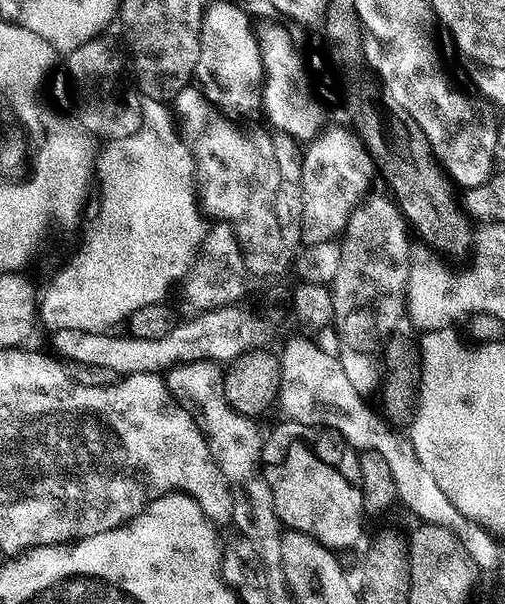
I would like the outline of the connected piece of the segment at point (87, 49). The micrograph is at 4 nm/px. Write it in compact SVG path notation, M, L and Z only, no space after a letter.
M96 37L82 46L76 47L67 55L68 70L78 90L79 127L91 137L102 138L103 141L128 138L141 129L143 111L139 105L134 107L118 103L116 88L122 74L122 60L119 52L105 38Z

